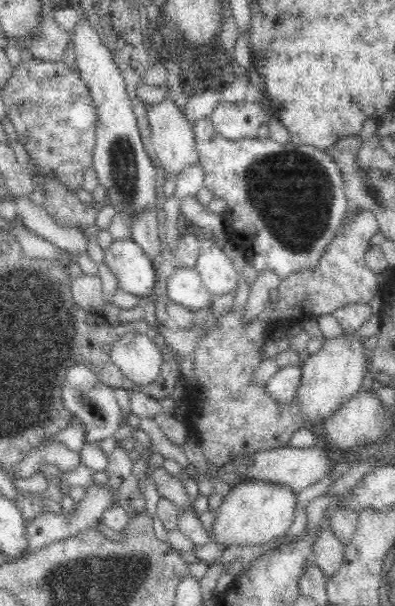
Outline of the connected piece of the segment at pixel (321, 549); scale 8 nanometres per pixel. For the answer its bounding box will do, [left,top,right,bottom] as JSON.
[312,528,344,578]

